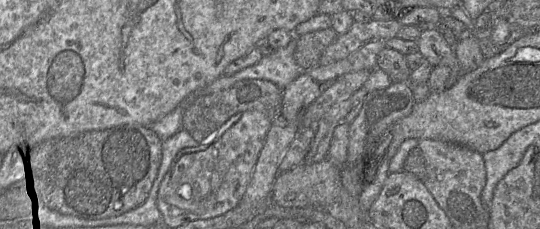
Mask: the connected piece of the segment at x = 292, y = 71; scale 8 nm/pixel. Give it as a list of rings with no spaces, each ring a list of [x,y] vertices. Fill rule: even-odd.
[[[293,34],[293,39],[284,48],[273,51],[255,65],[237,72],[239,79],[261,79],[274,83],[283,89],[300,75],[305,73],[295,59],[297,40],[300,35]]]

